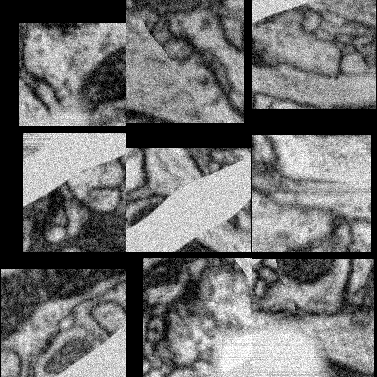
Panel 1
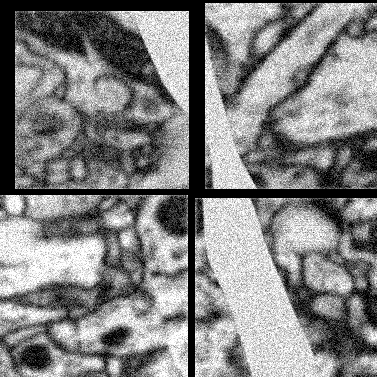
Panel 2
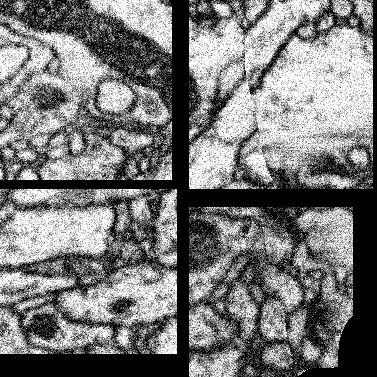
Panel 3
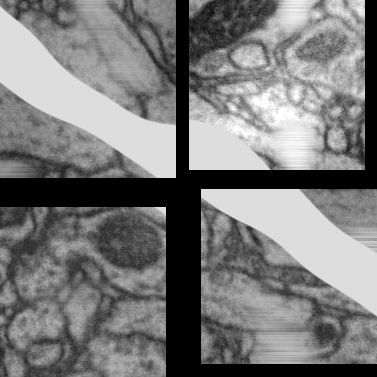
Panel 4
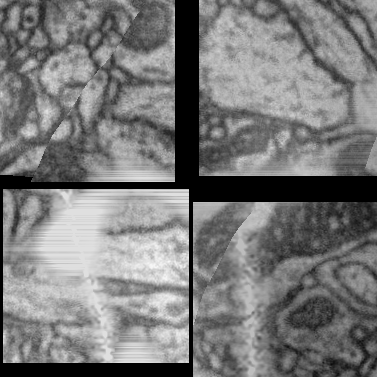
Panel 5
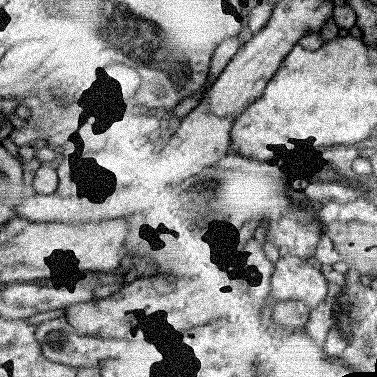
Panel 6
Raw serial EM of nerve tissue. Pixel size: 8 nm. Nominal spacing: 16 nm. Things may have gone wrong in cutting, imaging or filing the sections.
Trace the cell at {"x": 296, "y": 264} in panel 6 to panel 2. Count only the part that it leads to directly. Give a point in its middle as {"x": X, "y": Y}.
{"x": 321, "y": 274}

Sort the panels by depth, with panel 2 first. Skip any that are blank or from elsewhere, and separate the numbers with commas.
2, 3, 6, 4, 5, 1

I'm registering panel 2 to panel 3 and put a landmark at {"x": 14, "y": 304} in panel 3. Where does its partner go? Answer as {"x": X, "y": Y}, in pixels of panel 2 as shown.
{"x": 6, "y": 336}

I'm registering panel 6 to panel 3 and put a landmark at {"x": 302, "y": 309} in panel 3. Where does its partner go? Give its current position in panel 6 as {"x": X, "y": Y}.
{"x": 326, "y": 301}

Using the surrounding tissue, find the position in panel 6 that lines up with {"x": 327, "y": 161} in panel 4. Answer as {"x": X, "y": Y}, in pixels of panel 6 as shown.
{"x": 55, "y": 204}

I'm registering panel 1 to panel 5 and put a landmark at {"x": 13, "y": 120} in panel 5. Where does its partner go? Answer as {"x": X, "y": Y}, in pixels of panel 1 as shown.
{"x": 42, "y": 224}

